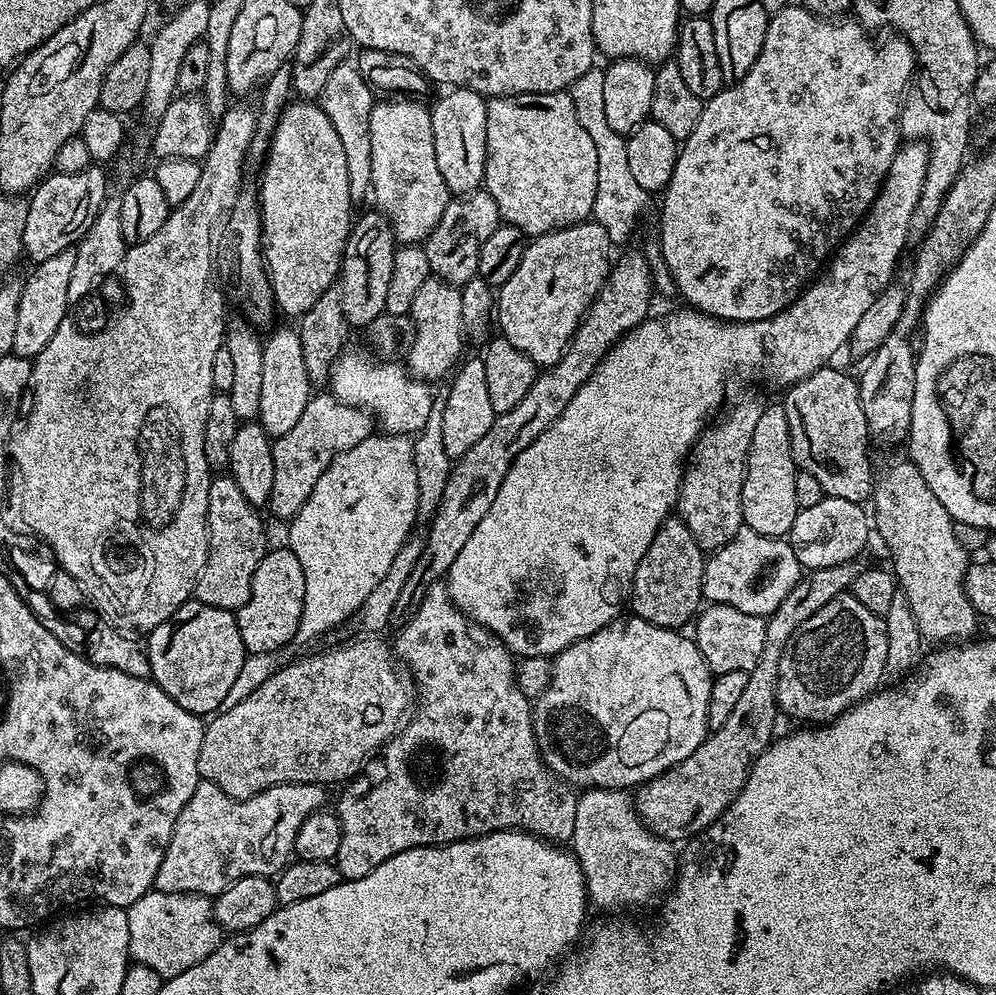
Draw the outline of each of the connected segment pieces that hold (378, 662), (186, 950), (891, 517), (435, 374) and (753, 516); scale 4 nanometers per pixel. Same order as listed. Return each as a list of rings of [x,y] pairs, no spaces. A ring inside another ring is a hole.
[[[380,638],[364,639],[368,640],[352,640],[349,644],[342,645],[341,648],[332,648],[329,652],[322,653],[321,656],[308,656],[305,660],[296,660],[293,664],[286,665],[285,668],[284,665],[277,667],[275,674],[270,678],[266,678],[266,682],[262,682],[262,686],[254,689],[250,694],[250,698],[238,702],[238,706],[230,706],[215,713],[207,721],[204,737],[202,738],[202,750],[198,754],[200,779],[214,782],[214,786],[218,786],[218,790],[222,790],[227,796],[233,796],[235,800],[245,800],[251,796],[256,796],[259,792],[264,792],[267,788],[282,786],[283,784],[329,786],[328,784],[336,784],[339,780],[344,780],[343,782],[351,781],[363,769],[364,765],[373,756],[377,755],[380,749],[400,731],[402,721],[409,715],[408,703],[411,700],[413,703],[414,700],[413,689],[410,687],[409,681],[402,675],[397,661],[394,659],[393,649],[389,645],[387,648],[380,641]]]
[[[148,892],[126,909],[129,918],[129,957],[150,966],[161,978],[177,976],[220,947],[222,929],[212,916],[213,901],[196,892],[166,894]]]
[[[904,458],[901,464],[892,464],[884,472],[884,477],[877,479],[874,484],[874,491],[870,501],[871,507],[876,507],[876,516],[874,512],[874,532],[884,539],[884,544],[893,552],[892,564],[890,563],[891,571],[894,573],[897,581],[899,591],[904,592],[906,600],[909,602],[910,610],[913,612],[914,620],[918,624],[918,630],[921,637],[925,641],[933,640],[933,645],[944,646],[949,642],[968,642],[977,635],[976,620],[978,621],[978,614],[974,610],[974,606],[970,602],[970,598],[964,589],[964,576],[968,572],[970,557],[966,549],[960,545],[960,540],[956,537],[958,531],[957,525],[952,519],[952,515],[946,510],[946,506],[942,506],[942,502],[938,502],[938,498],[934,495],[934,490],[930,490],[930,486],[926,486],[926,478],[922,478],[922,474],[918,470],[918,466],[913,464],[911,459]]]
[[[429,276],[426,282],[422,282],[418,294],[414,294],[410,317],[411,327],[414,330],[416,328],[416,333],[414,331],[411,333],[410,343],[407,345],[406,367],[408,371],[418,380],[443,381],[443,376],[447,377],[457,367],[461,359],[460,339],[466,335],[460,288],[455,284],[446,283],[439,276]]]
[[[769,403],[762,418],[758,418],[758,426],[754,426],[754,438],[750,438],[748,447],[746,474],[742,482],[742,518],[745,528],[763,536],[787,537],[800,511],[794,490],[797,471],[786,410],[783,403]]]

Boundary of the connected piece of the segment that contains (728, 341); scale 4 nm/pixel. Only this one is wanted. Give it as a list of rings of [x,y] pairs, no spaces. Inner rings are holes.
[[[908,142],[897,151],[888,176],[880,186],[879,194],[868,207],[868,215],[852,229],[852,235],[836,249],[834,255],[827,261],[826,267],[819,273],[818,279],[809,284],[800,293],[800,297],[790,307],[783,308],[778,315],[765,320],[717,320],[715,316],[697,312],[688,306],[680,306],[677,312],[668,312],[665,316],[653,315],[642,321],[637,328],[626,332],[621,340],[617,340],[612,345],[612,349],[600,359],[600,365],[580,387],[578,394],[570,398],[566,410],[562,410],[560,417],[546,431],[538,434],[538,438],[534,438],[534,442],[530,442],[530,446],[526,446],[522,454],[518,454],[506,478],[502,478],[502,486],[498,486],[498,495],[494,497],[490,510],[486,510],[486,518],[482,518],[482,522],[474,526],[474,534],[470,534],[470,538],[466,538],[466,546],[458,550],[458,558],[454,558],[446,577],[446,587],[457,610],[487,628],[489,632],[493,632],[507,646],[509,652],[520,658],[525,656],[554,658],[574,642],[602,630],[602,626],[606,626],[621,615],[632,595],[634,574],[638,570],[638,562],[642,554],[650,550],[650,542],[654,542],[662,522],[673,515],[677,507],[680,499],[680,481],[684,479],[684,469],[690,449],[709,423],[708,416],[715,417],[721,411],[720,403],[724,400],[724,387],[728,384],[728,376],[737,372],[740,376],[753,376],[764,384],[777,384],[781,390],[787,390],[817,372],[819,368],[833,363],[832,355],[839,348],[843,349],[847,345],[848,339],[852,337],[854,326],[858,326],[858,322],[862,319],[862,314],[866,314],[866,310],[874,306],[874,298],[878,298],[878,294],[896,274],[902,260],[900,251],[903,250],[904,242],[912,232],[912,215],[918,206],[918,198],[926,182],[928,154],[928,146],[924,142]]]

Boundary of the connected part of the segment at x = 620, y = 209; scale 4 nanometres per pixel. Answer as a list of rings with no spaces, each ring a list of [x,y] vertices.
[[[594,66],[582,78],[578,78],[572,83],[568,93],[574,102],[579,121],[585,127],[586,134],[593,139],[597,151],[598,183],[591,217],[610,234],[613,245],[620,246],[620,243],[629,236],[632,230],[631,223],[643,210],[647,200],[650,200],[650,196],[649,193],[642,190],[631,175],[631,169],[627,163],[625,137],[607,125],[603,107],[604,77],[603,69]]]

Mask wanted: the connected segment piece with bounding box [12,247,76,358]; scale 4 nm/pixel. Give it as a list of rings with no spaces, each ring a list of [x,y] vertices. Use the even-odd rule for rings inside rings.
[[[75,247],[62,250],[62,254],[54,254],[54,258],[46,258],[35,265],[32,277],[23,283],[18,304],[18,323],[14,334],[13,353],[25,358],[34,358],[44,349],[46,342],[54,338],[54,332],[69,315],[70,305],[70,273],[74,270]]]

